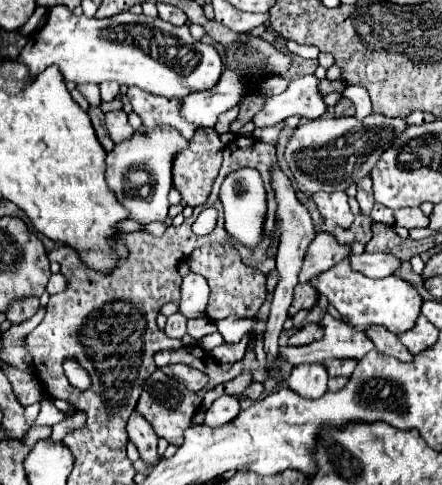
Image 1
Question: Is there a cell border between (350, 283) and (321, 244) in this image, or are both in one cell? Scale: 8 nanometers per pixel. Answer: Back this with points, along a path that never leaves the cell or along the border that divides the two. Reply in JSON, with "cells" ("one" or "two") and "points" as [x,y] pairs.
{"cells":"two","points":[[310,283],[319,274],[330,270],[345,258],[348,258]]}

